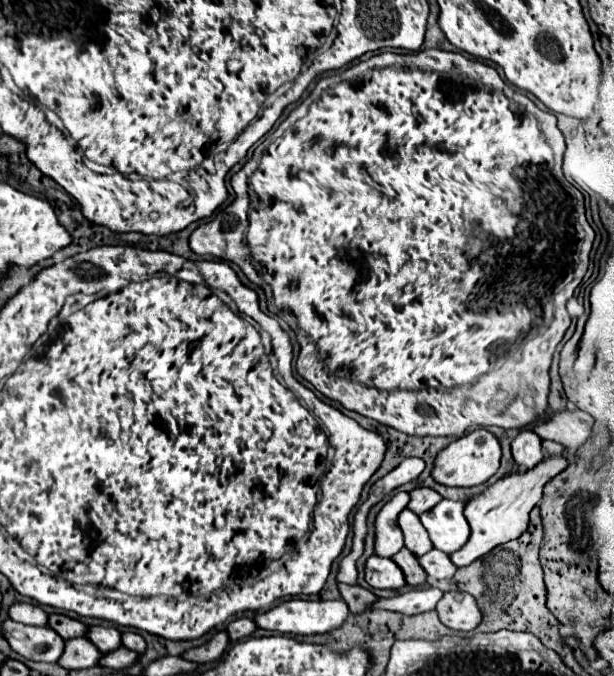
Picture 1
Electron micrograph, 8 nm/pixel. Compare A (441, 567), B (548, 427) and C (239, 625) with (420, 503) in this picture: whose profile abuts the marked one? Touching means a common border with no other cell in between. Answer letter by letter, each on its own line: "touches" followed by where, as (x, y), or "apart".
A: apart
B: apart
C: apart

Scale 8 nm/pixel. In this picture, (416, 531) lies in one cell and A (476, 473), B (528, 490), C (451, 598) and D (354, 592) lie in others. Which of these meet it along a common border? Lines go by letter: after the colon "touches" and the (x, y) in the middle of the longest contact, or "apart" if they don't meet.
A: apart
B: apart
C: apart
D: apart

